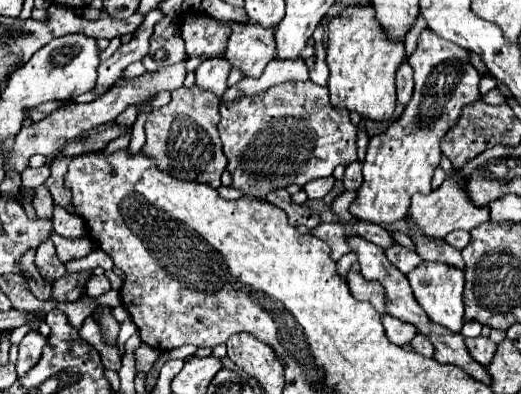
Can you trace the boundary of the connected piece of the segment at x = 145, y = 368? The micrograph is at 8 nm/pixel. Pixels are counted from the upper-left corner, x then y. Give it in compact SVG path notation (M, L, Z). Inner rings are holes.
M139 345L135 351L133 351L133 357L135 357L135 373L143 373L145 377L153 371L153 365L157 361L161 353L155 351L153 347L149 345Z

